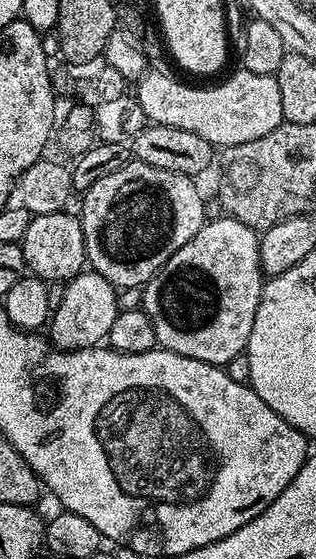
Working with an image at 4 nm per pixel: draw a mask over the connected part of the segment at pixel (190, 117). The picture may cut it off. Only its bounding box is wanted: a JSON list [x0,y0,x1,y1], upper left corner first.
[135,68,284,149]

